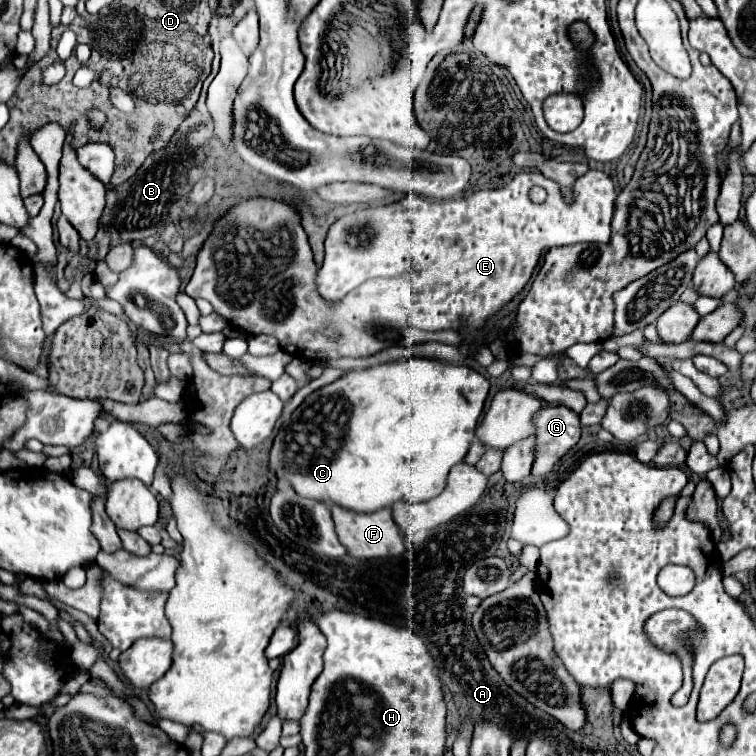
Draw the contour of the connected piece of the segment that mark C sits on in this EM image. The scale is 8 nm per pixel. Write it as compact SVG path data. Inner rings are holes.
M400 359L400 361L380 363L380 365L374 365L374 367L368 367L362 371L350 371L350 373L342 375L340 379L336 379L334 383L308 395L308 399L304 399L304 403L292 413L292 417L286 421L286 425L280 427L280 435L276 435L272 451L270 451L270 467L274 469L276 477L284 477L296 489L298 495L308 497L308 499L320 499L326 503L336 503L336 505L342 505L342 507L358 511L358 513L372 513L372 511L378 511L384 507L392 507L396 501L402 501L402 499L410 501L410 503L428 501L434 495L440 495L440 491L444 491L448 471L466 457L468 447L474 439L478 419L482 415L488 391L490 391L490 383L478 371L464 367L464 365L462 367L450 365L450 363L444 363L438 359Z

